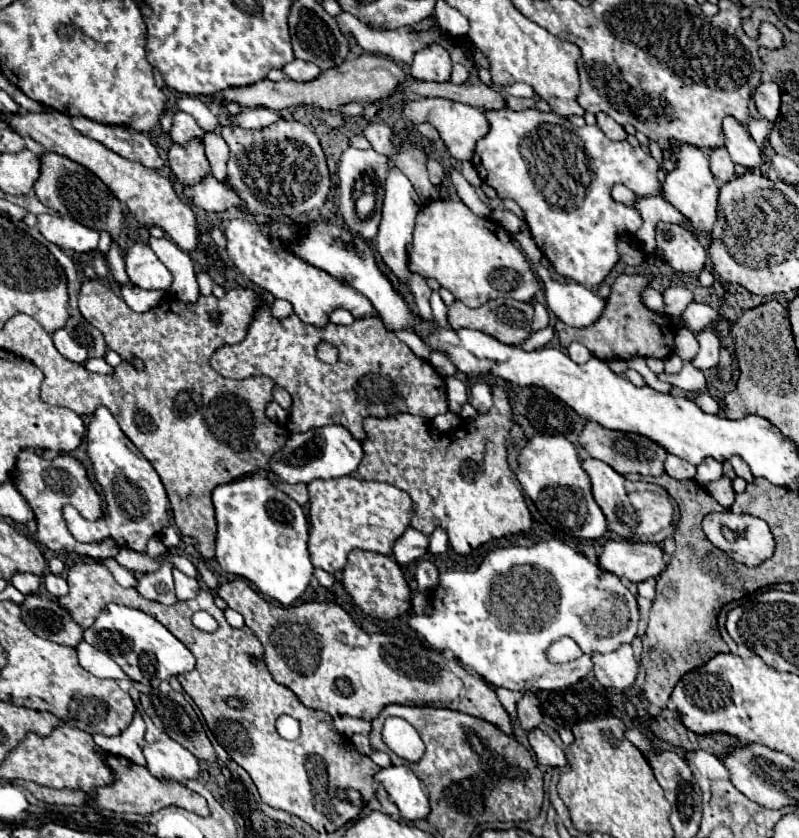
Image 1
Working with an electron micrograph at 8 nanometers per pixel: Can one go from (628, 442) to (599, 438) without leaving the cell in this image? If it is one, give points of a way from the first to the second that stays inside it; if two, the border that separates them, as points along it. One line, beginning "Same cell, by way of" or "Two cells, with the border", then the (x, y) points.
Same cell, by way of (614, 435)

